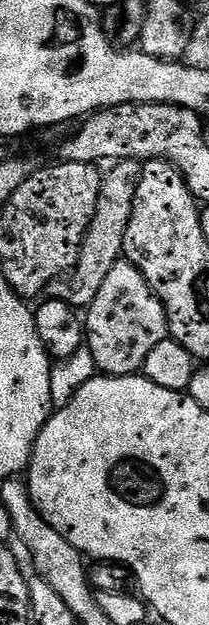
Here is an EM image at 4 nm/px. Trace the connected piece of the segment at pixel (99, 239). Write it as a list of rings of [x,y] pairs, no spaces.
[[[138,160],[116,161],[110,168],[110,172],[102,179],[99,202],[96,203],[91,226],[84,236],[79,262],[68,275],[49,282],[44,291],[48,299],[65,301],[78,310],[88,309],[95,300],[95,295],[99,294],[108,271],[124,253],[127,225],[130,222],[131,210],[134,209],[135,193],[142,178],[142,163]]]

